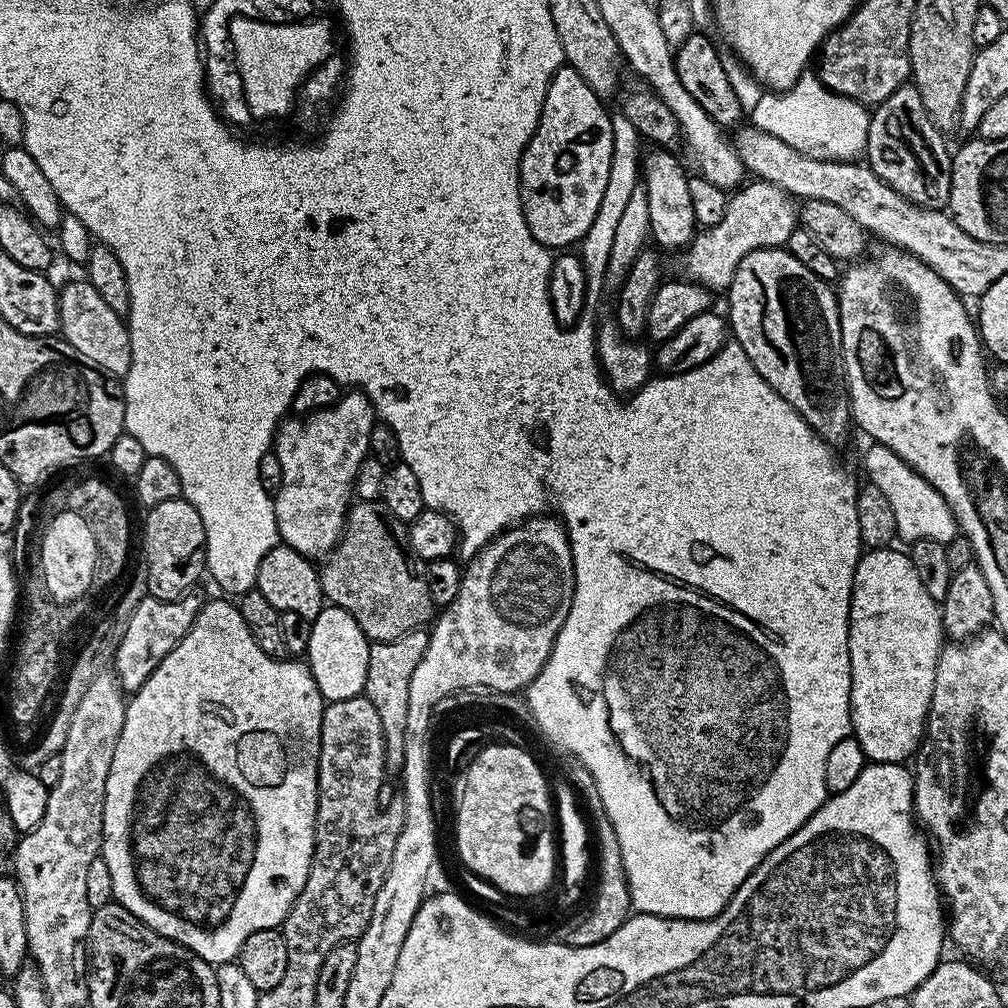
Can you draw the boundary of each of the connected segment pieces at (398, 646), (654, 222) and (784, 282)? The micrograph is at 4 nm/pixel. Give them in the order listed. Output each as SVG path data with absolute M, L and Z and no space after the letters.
M417 630L408 632L397 640L373 643L370 647L363 695L374 702L382 718L386 737L386 760L389 765L400 766L403 762L403 730L406 727L406 706L410 702L410 678L414 675L418 662L422 662L427 645L428 632Z
M652 150L642 160L642 182L646 186L649 207L649 230L651 239L664 248L687 249L698 231L694 205L690 202L689 173L679 164L677 157L665 150Z
M783 247L759 248L738 262L726 296L731 335L746 350L754 370L790 402L819 439L842 439L854 421L842 371L840 305L833 285L810 274Z

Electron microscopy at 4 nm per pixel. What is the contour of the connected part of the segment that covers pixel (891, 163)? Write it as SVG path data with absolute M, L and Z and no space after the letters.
M905 86L894 90L886 102L875 105L869 122L866 164L909 204L940 210L947 205L952 185L952 156L944 140L947 140L945 133L930 122L918 90L915 86Z

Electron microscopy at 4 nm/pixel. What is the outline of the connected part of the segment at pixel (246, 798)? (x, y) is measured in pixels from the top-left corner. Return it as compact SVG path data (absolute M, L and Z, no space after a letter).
M220 599L224 600L212 600L209 604L207 601L201 607L200 611L196 613L195 620L192 621L192 629L188 631L186 638L179 640L174 646L174 650L170 650L170 654L166 654L166 658L162 658L162 662L156 667L154 674L150 674L150 678L146 678L146 682L137 692L131 693L124 709L122 734L116 739L114 746L112 767L116 770L130 767L132 764L132 736L144 736L144 759L142 760L145 765L155 766L169 758L179 757L176 756L179 752L189 752L192 755L189 757L199 761L204 771L210 773L215 780L222 781L247 804L248 811L252 814L252 820L256 824L256 849L252 855L252 865L242 882L240 892L236 895L236 901L227 919L207 929L208 936L212 939L213 957L211 956L211 959L216 962L232 962L239 957L242 942L246 942L246 938L250 938L250 934L267 928L280 928L283 925L290 906L294 906L302 886L306 886L306 878L310 874L310 866L316 849L316 799L318 798L316 771L318 770L318 754L320 753L322 714L326 701L324 695L318 690L307 663L296 658L277 658L260 651L242 618L239 607L231 599Z

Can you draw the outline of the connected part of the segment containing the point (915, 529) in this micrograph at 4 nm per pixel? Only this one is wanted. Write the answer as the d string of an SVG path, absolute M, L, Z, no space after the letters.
M871 443L864 456L864 468L867 481L878 487L893 507L897 537L906 544L918 540L936 541L948 546L958 536L958 525L952 508L942 498L940 492L934 490L928 480L922 479L904 460L884 444Z

